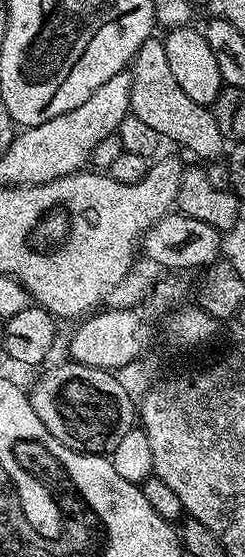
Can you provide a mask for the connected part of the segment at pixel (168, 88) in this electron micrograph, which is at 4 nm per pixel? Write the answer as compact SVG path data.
M152 38L137 50L134 60L129 65L131 73L131 110L130 115L141 118L164 141L172 140L183 148L188 148L203 162L220 159L225 152L225 141L221 126L217 126L214 111L206 104L193 102L185 90L177 83L177 77L169 67L169 54L165 54L163 40Z

